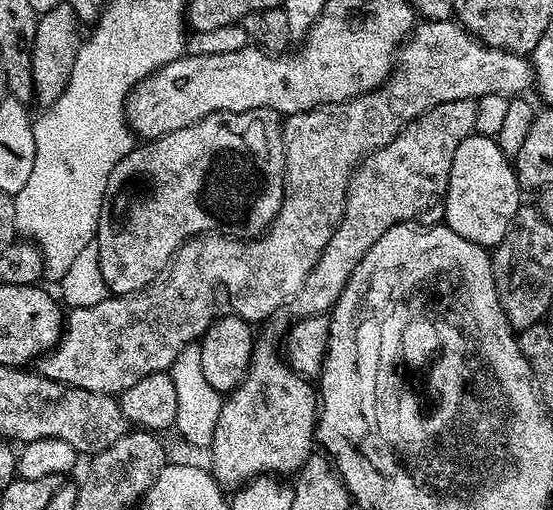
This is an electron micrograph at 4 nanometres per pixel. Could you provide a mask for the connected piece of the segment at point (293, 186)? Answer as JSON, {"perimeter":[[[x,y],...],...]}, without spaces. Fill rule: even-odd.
{"perimeter":[[[422,21],[401,47],[393,73],[379,89],[362,98],[353,98],[334,106],[320,106],[317,110],[291,114],[284,119],[285,195],[275,220],[264,233],[245,241],[221,232],[198,234],[178,248],[168,270],[150,286],[136,290],[133,294],[108,296],[90,307],[70,309],[63,322],[61,339],[39,359],[39,373],[65,386],[120,396],[145,376],[168,371],[183,348],[194,345],[204,336],[215,317],[213,293],[217,286],[233,294],[229,298],[233,305],[230,306],[232,313],[238,314],[246,322],[258,324],[264,318],[271,317],[285,301],[286,305],[296,298],[301,282],[307,280],[323,248],[327,248],[345,211],[345,189],[349,186],[349,175],[357,171],[357,165],[368,154],[374,154],[395,140],[395,136],[399,136],[407,124],[439,104],[468,98],[476,100],[488,94],[521,96],[532,91],[534,86],[533,68],[528,57],[485,46],[456,21]]]}

